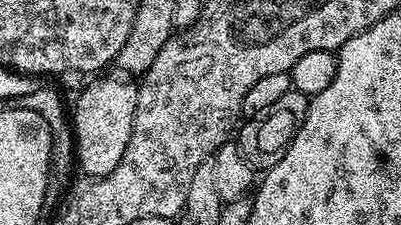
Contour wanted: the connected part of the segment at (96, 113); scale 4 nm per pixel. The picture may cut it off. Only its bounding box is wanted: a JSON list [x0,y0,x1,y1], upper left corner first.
[71,77,137,177]

